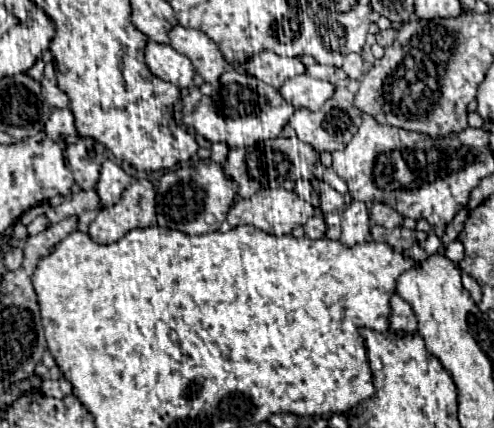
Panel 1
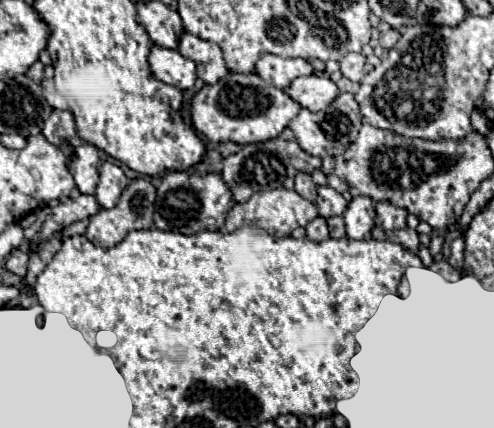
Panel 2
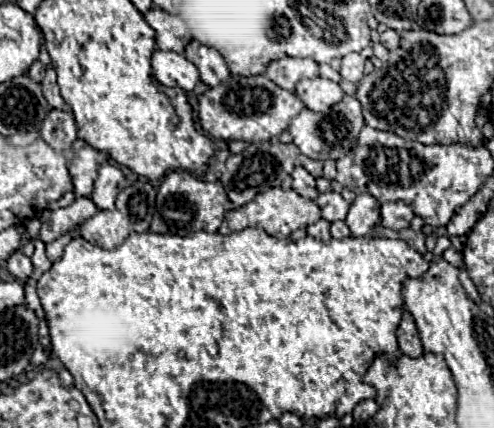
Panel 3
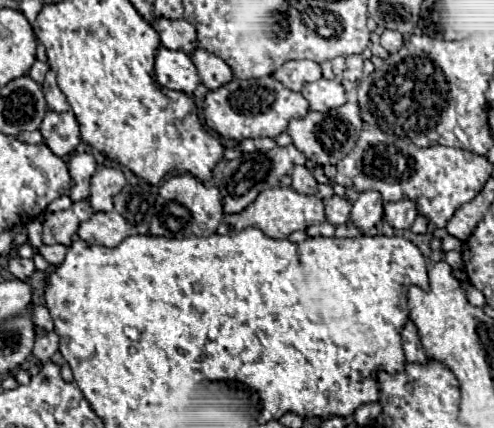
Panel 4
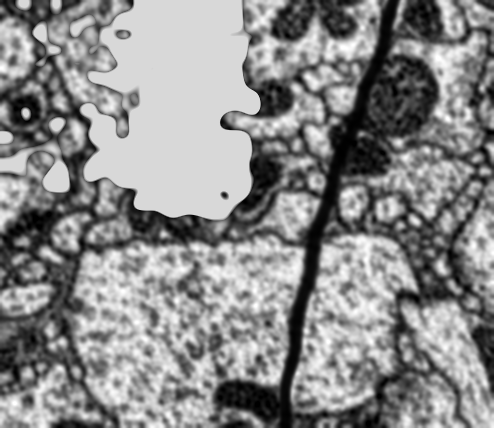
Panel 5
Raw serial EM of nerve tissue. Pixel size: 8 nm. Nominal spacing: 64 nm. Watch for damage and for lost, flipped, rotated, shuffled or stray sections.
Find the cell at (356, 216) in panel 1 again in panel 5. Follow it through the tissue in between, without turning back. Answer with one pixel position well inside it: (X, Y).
(353, 200)

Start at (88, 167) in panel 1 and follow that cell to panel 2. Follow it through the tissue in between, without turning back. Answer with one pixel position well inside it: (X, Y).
(86, 160)

